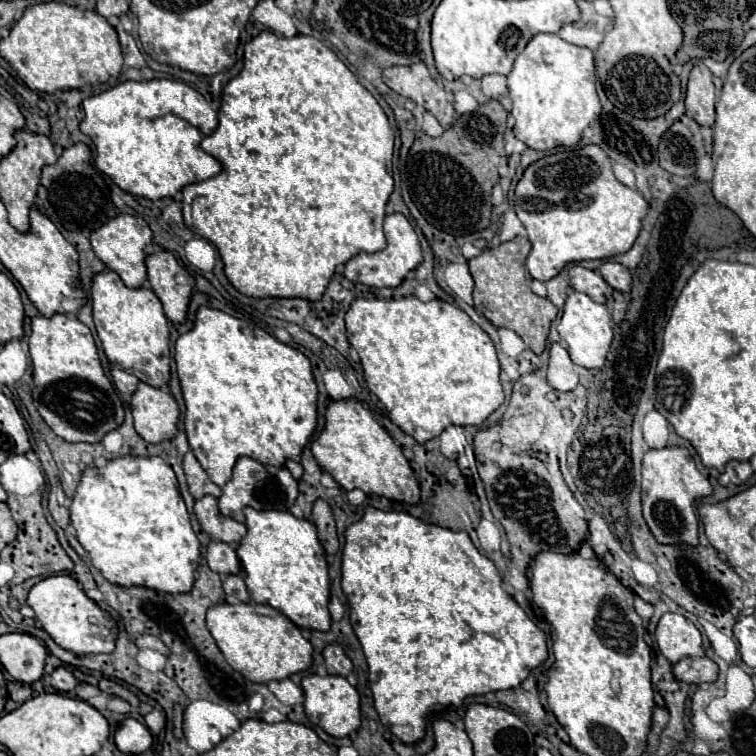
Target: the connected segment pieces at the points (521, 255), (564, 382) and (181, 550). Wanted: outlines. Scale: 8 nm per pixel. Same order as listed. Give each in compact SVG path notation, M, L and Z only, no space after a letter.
M517 236L509 242L501 242L497 248L489 248L481 252L479 256L469 260L469 270L475 280L473 300L475 310L483 314L493 326L497 328L509 328L517 332L527 348L531 348L535 354L541 354L547 344L551 322L557 316L557 308L547 300L531 292L527 272L525 272L525 260L531 250L531 244L527 238Z
M551 344L549 348L549 370L547 382L561 392L569 392L579 384L579 376L575 372L575 364L569 358L569 352L563 344Z
M121 456L109 460L107 466L103 468L89 466L81 476L69 512L71 512L71 526L77 532L77 540L89 554L91 564L109 582L125 588L145 586L169 594L189 592L189 588L193 588L195 580L193 574L199 562L201 544L191 528L189 512L177 490L175 472L159 456L149 456L149 458Z

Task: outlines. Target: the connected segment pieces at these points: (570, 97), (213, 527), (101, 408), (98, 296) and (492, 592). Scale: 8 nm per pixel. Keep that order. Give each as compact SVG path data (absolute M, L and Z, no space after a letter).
M535 34L531 42L525 46L525 50L515 58L513 70L505 78L507 78L507 94L511 100L509 113L515 120L513 133L533 150L575 146L581 138L581 132L601 114L601 102L595 90L593 52L589 48L573 46L561 40L557 34Z
M203 496L203 498L195 500L195 516L197 516L201 528L213 540L221 540L227 544L239 544L239 540L247 532L245 524L241 524L229 516L223 516L217 510L217 498L213 498L213 496Z
M55 314L51 318L35 316L31 320L31 336L29 336L29 356L33 364L33 402L39 410L41 418L47 422L47 426L67 442L99 442L105 432L115 430L123 422L123 404L111 384L111 380L105 376L95 340L91 336L91 330L81 324L77 318L69 318L65 314Z
M99 272L93 276L91 284L91 302L93 302L93 322L109 362L117 364L125 372L137 376L141 382L165 388L169 382L169 322L163 314L161 302L151 288L127 288L121 278L111 272Z
M365 506L363 518L345 530L345 546L343 546L343 560L341 560L341 588L349 600L349 620L355 630L355 636L361 642L369 666L369 686L373 692L373 702L379 720L383 726L387 724L387 728L405 744L415 744L417 740L423 738L427 714L443 710L447 706L461 706L467 696L517 688L533 668L537 668L541 662L547 660L545 634L527 618L523 608L501 588L501 576L495 564L473 546L467 532L455 532L449 528L427 524L404 511L383 511L373 506Z

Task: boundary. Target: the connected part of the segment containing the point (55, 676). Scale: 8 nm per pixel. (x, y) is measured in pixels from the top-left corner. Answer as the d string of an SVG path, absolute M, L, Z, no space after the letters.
M65 666L55 668L55 672L49 676L49 682L51 682L51 686L53 686L57 692L63 692L63 694L75 690L75 686L77 686L75 676L73 676L71 670L65 668Z

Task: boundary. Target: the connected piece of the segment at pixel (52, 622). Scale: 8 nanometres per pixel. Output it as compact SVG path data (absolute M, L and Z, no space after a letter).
M69 574L49 576L37 582L29 592L27 604L35 610L37 626L43 628L61 648L77 656L109 654L115 650L117 622L109 616L109 612L101 610L91 598L87 598L77 580L73 580Z

